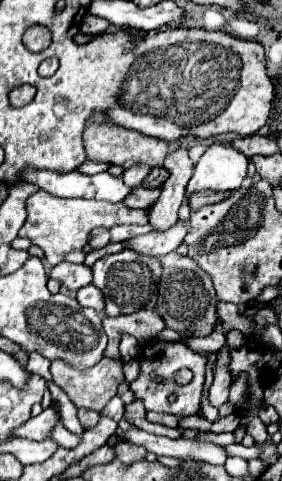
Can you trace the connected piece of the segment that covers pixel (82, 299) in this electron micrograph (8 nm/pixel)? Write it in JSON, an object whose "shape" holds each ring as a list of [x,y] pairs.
{"shape":[[[88,285],[88,287],[78,289],[76,299],[78,299],[78,303],[80,303],[82,307],[92,307],[92,309],[98,311],[98,313],[102,313],[104,307],[106,307],[106,301],[104,301],[102,291],[100,291],[98,287],[94,287],[94,285]]]}

